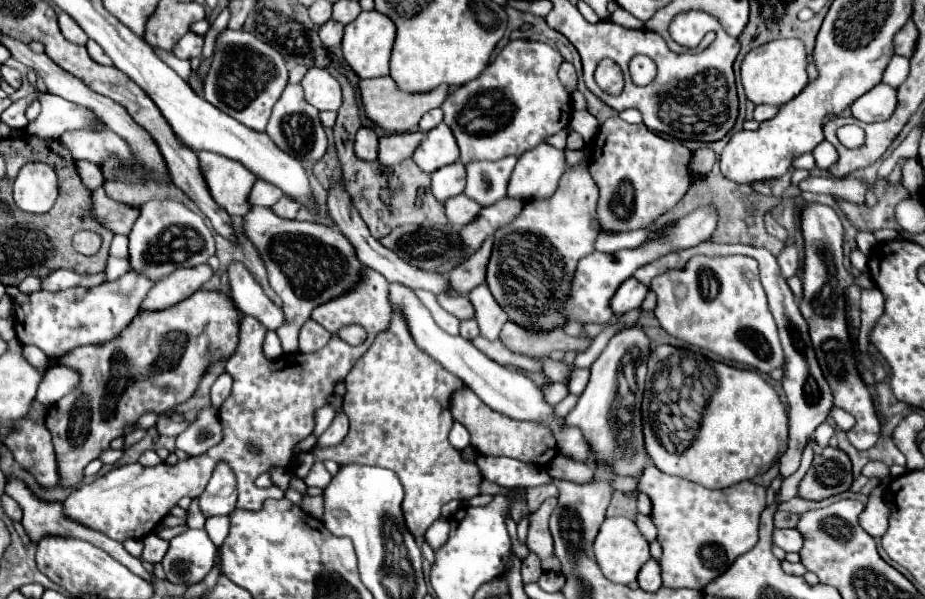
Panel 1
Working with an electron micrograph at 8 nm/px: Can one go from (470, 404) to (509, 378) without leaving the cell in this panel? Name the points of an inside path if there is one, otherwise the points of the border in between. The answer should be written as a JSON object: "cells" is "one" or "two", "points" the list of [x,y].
{"cells":"two","points":[[464,386],[471,389],[491,409],[507,417],[512,417],[519,421],[538,421],[547,424],[557,442]]}

